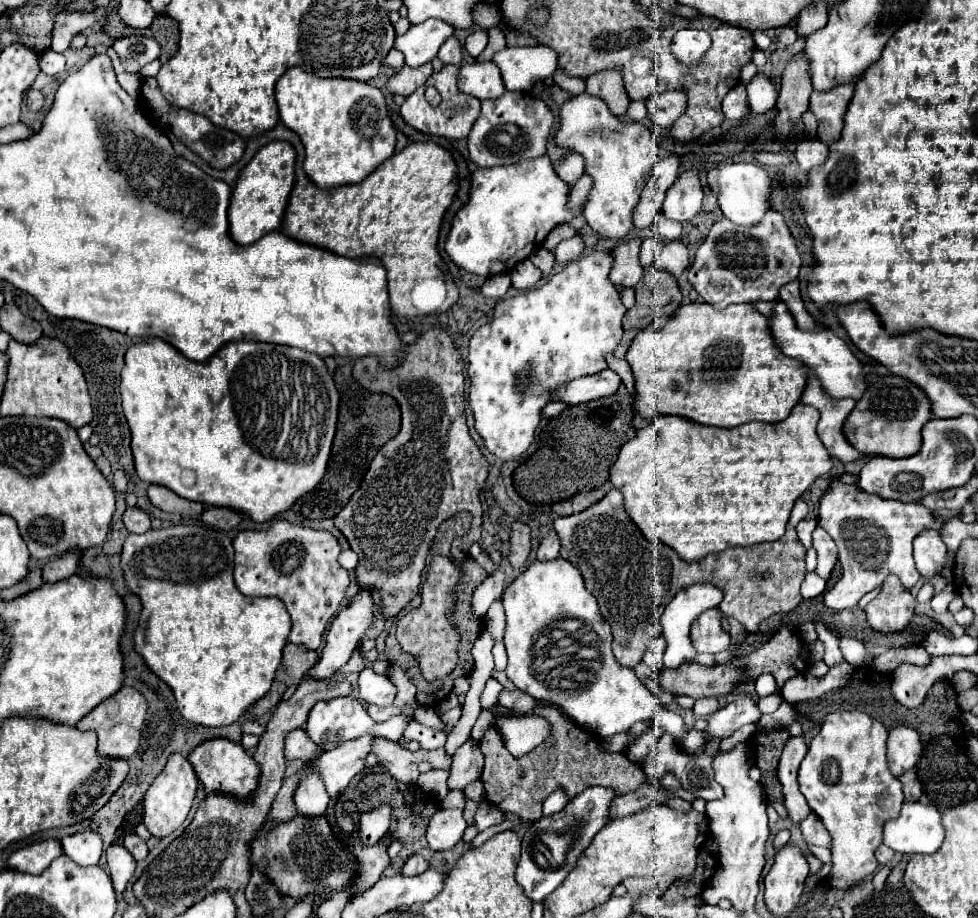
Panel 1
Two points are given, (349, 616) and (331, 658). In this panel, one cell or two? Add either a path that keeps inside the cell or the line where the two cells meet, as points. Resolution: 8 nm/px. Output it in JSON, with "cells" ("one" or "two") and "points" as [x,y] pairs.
{"cells":"one","points":[[341,642]]}

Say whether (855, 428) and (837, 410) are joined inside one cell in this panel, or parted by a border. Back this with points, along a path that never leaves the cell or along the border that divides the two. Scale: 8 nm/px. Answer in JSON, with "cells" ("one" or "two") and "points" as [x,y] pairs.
{"cells":"two","points":[[857,402],[856,408],[850,413],[844,425],[844,435],[858,451],[865,453],[868,457]]}

